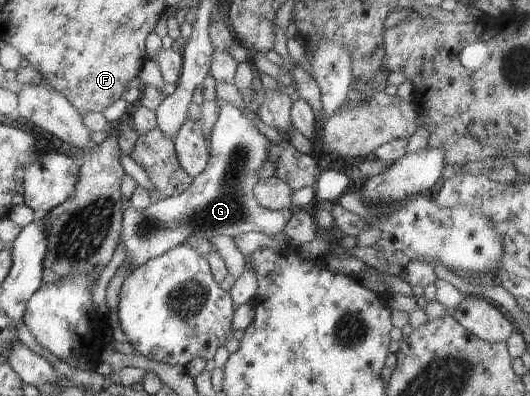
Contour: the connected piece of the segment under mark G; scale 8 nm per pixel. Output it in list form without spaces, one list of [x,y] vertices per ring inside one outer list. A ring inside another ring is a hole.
[[[218,100],[220,114],[208,137],[210,157],[205,170],[193,177],[189,188],[176,197],[155,200],[147,208],[136,209],[127,207],[122,212],[122,233],[120,240],[125,244],[126,260],[130,261],[131,270],[143,266],[148,260],[160,257],[177,245],[185,244],[188,237],[195,235],[208,241],[215,236],[236,236],[258,232],[276,235],[283,232],[287,222],[292,217],[289,210],[271,210],[262,207],[255,198],[253,187],[260,179],[257,170],[268,160],[269,139],[258,129],[257,125],[240,108],[227,101]]]

